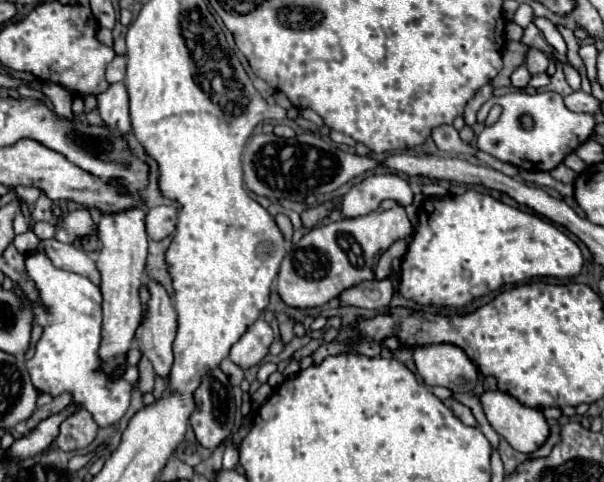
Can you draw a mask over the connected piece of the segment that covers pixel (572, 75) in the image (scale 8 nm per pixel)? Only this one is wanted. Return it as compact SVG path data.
M554 59L554 61L562 67L562 71L564 71L564 75L566 75L568 85L570 85L574 91L578 91L578 89L580 89L580 75L578 75L578 71L576 71L570 63L560 63L558 59Z

